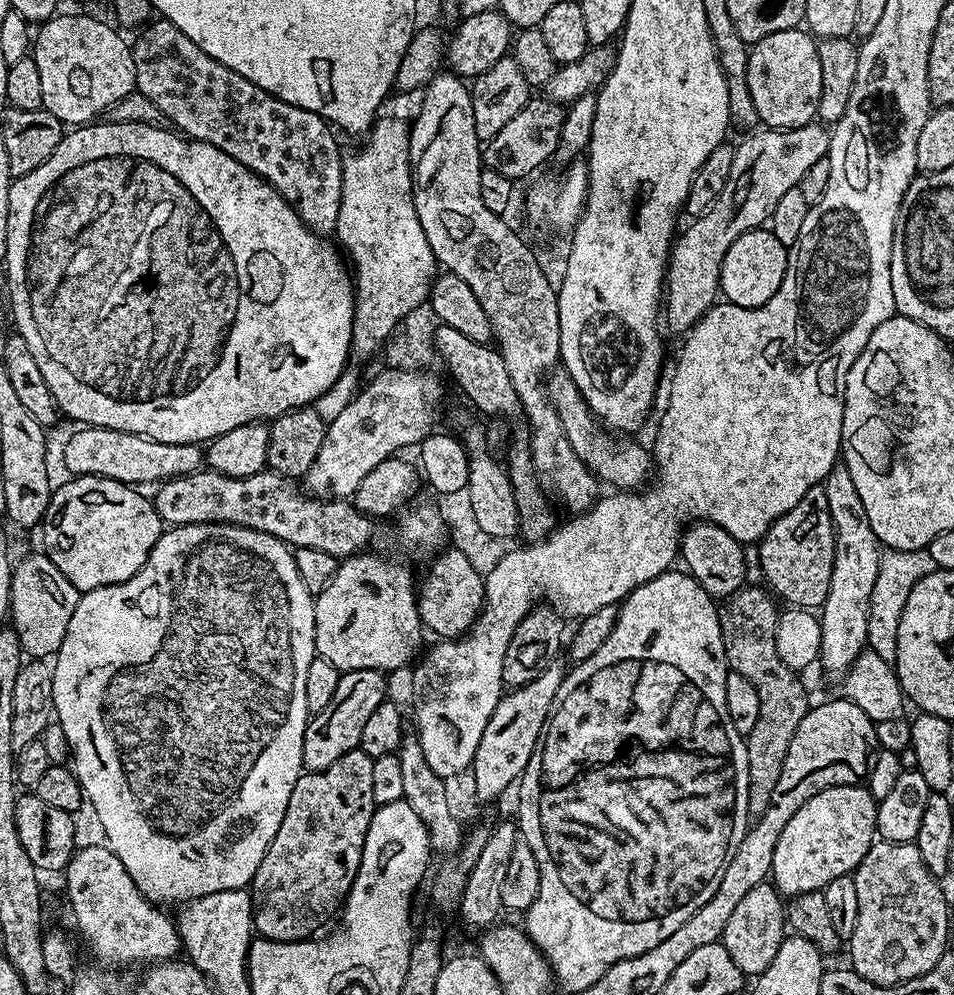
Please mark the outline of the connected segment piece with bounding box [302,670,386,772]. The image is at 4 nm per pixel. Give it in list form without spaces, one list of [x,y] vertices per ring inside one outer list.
[[[354,670],[341,675],[338,690],[334,690],[334,698],[330,698],[326,710],[315,713],[309,719],[304,731],[302,758],[307,771],[326,770],[334,766],[334,762],[338,762],[342,754],[360,747],[365,722],[370,718],[370,713],[386,699],[384,680],[386,680],[385,673],[378,670]]]

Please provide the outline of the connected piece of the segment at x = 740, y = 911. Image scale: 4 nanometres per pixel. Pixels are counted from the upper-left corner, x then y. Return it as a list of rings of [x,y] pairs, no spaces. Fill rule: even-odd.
[[[765,882],[749,890],[742,902],[738,902],[738,907],[730,913],[722,943],[726,954],[734,958],[734,966],[738,966],[745,977],[755,978],[763,974],[770,962],[774,962],[774,954],[778,954],[778,946],[784,941],[785,935],[785,901],[771,883]]]

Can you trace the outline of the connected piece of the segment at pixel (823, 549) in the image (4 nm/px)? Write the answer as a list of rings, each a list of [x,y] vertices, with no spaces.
[[[823,487],[806,490],[806,498],[802,498],[794,510],[775,520],[759,541],[758,551],[767,587],[781,601],[784,599],[785,605],[809,610],[823,608],[830,590],[830,574],[834,570],[835,545],[836,531]]]

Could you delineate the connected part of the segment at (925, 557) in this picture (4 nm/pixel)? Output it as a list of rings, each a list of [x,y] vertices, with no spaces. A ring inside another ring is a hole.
[[[926,550],[918,552],[881,551],[878,562],[878,578],[874,578],[874,590],[870,598],[867,647],[878,654],[878,658],[886,658],[886,662],[890,665],[896,663],[898,622],[902,618],[906,598],[910,598],[910,590],[914,590],[914,586],[922,578],[926,578],[926,574],[935,571],[937,571],[937,566],[934,558],[930,558],[930,554]]]

